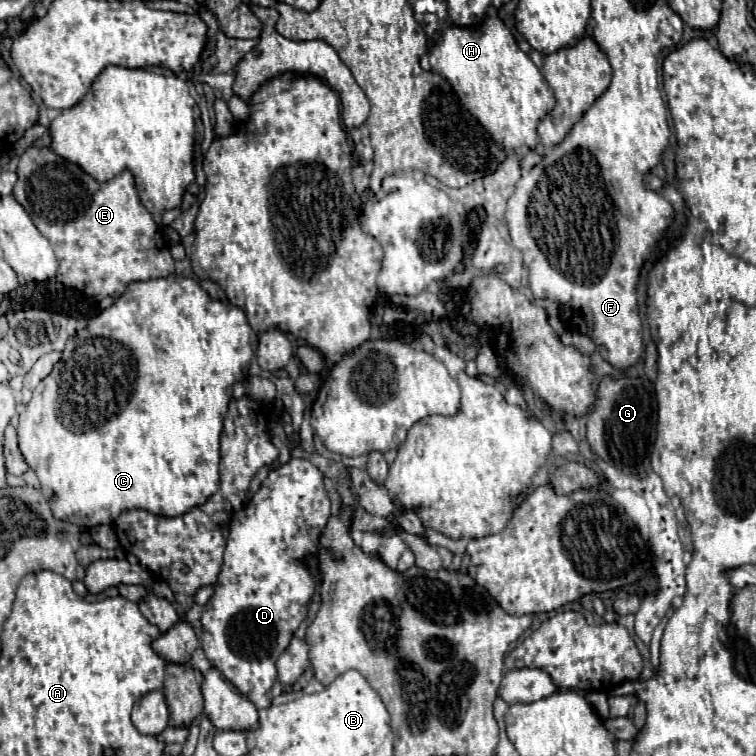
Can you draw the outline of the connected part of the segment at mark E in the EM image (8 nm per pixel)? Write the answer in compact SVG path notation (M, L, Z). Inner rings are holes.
M29 147L17 167L17 183L13 187L13 197L23 205L23 209L33 219L35 227L45 235L55 251L59 261L57 281L67 287L79 289L89 297L101 301L103 297L119 297L125 287L133 281L149 281L159 277L169 277L175 271L175 261L163 241L163 235L153 221L151 213L141 205L135 179L131 171L123 171L121 175L99 183L91 175L87 175L75 163L59 157L47 147Z

